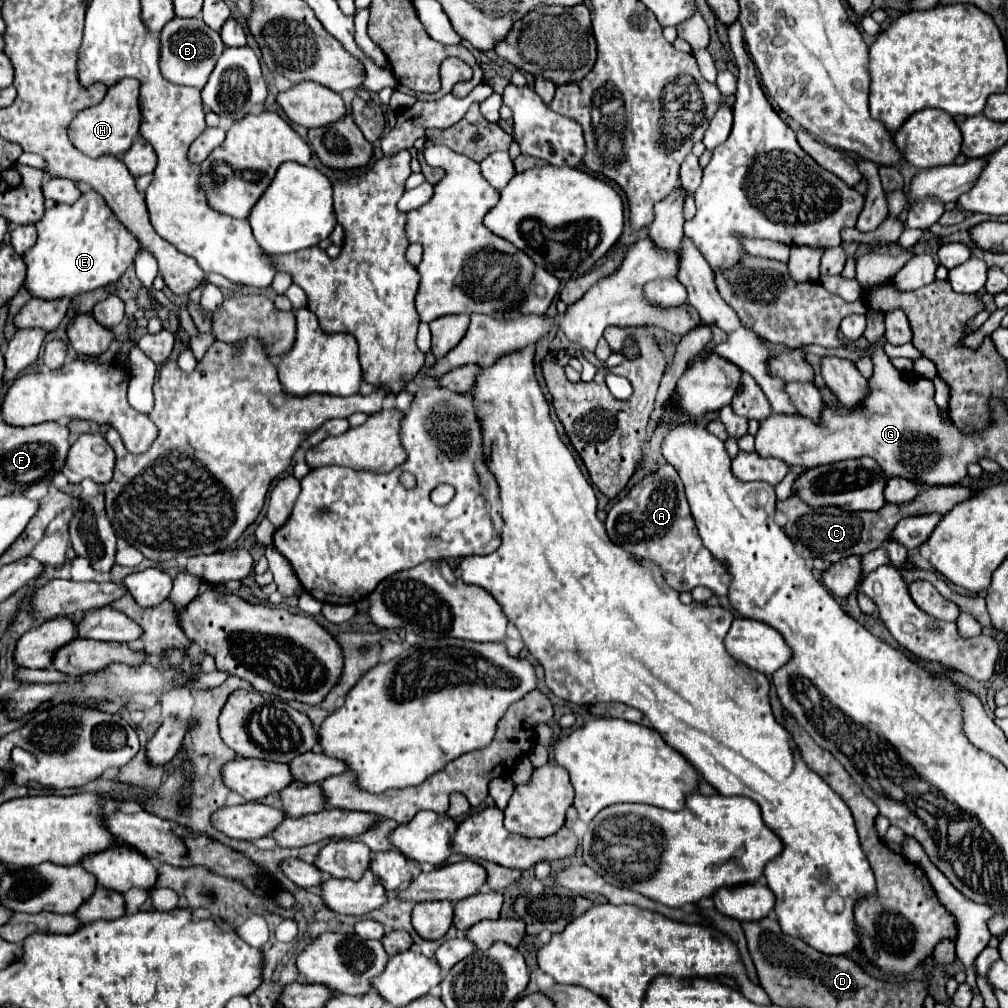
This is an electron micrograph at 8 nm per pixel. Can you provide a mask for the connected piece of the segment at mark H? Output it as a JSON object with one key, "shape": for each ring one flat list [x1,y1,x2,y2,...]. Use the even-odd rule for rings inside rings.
{"shape":[[127,77,111,85,105,99,99,105,87,107,75,117,75,121,71,123,71,141,79,151,83,151,89,157,99,157,105,153,121,157,139,135,139,121,139,81]]}

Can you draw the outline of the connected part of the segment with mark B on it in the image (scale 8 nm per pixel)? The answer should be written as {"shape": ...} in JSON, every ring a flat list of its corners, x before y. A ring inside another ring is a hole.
{"shape":[[173,17,163,27,159,39,161,39,161,59,159,59,161,75,175,85,189,85,197,89,205,87,211,71,215,69,219,55,225,49,221,35,217,31,211,31,211,27,207,27,207,23,203,23,199,17,191,17,191,19]]}

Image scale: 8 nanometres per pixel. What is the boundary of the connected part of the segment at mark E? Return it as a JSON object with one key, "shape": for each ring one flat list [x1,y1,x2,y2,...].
{"shape":[[97,191,83,193,73,205,57,203,45,211,35,227,39,231,37,245,23,257,27,263,25,287,33,297,41,299,75,297,115,283,133,265,141,249,139,241,119,223]]}

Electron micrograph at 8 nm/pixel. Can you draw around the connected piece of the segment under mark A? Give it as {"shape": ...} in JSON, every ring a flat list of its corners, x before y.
{"shape":[[669,463,643,477,619,503,615,503,607,515,605,527,615,545,633,553,641,561,649,559,657,563,671,589,691,591,693,587,703,585,711,589,713,595,727,595,731,577,727,569,721,563,715,563,715,557,703,547,685,497,685,487,679,473]]}

